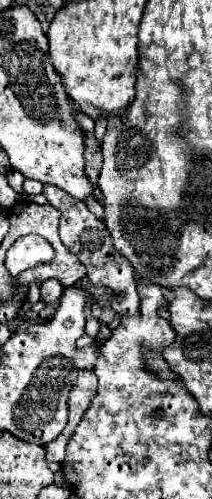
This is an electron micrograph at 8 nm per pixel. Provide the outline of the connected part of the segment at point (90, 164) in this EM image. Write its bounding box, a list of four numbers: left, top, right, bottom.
[85,133,101,201]

